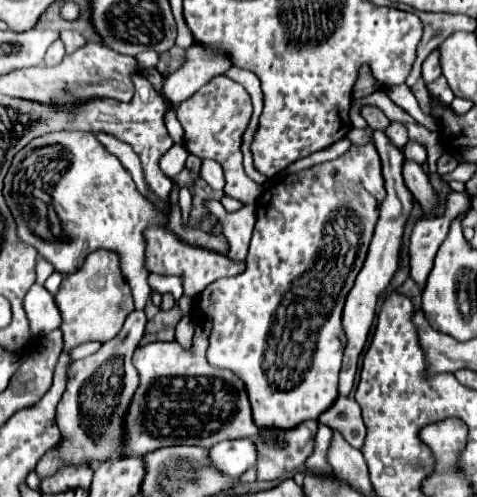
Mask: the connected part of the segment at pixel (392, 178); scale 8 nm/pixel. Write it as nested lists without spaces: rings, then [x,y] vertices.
[[[375,131],[373,133],[373,141],[377,147],[377,153],[381,157],[383,163],[383,177],[385,177],[385,189],[387,189],[387,197],[381,203],[381,217],[365,259],[365,265],[361,269],[361,273],[357,275],[357,281],[351,289],[351,293],[347,295],[345,301],[345,309],[343,309],[343,331],[347,337],[345,343],[345,355],[343,355],[343,367],[341,367],[341,395],[349,395],[353,389],[353,381],[355,381],[355,373],[357,373],[357,365],[359,365],[359,355],[367,343],[373,319],[375,319],[375,309],[377,309],[377,301],[379,301],[379,293],[389,285],[393,273],[397,271],[397,259],[399,259],[399,247],[401,247],[401,237],[403,237],[403,227],[405,221],[411,213],[413,207],[413,197],[411,191],[405,187],[403,175],[401,175],[401,167],[403,167],[403,153],[393,147],[389,143],[389,139],[385,137],[383,131]]]

